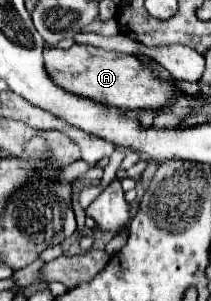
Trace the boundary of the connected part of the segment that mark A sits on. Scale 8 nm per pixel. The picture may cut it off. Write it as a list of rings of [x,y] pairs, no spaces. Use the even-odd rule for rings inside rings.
[[[72,45],[70,49],[48,47],[44,53],[44,63],[56,85],[62,85],[70,93],[78,93],[118,109],[166,109],[172,97],[178,97],[178,93],[182,95],[182,91],[172,81],[160,79],[150,65],[142,63],[134,55],[106,51],[90,45]]]

